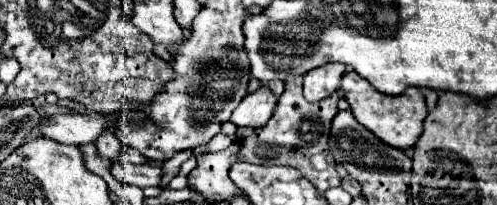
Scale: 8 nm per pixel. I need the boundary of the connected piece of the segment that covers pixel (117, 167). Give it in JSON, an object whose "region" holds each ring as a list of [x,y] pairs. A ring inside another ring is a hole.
{"region":[[[113,162],[111,164],[111,174],[127,184],[127,186],[159,186],[161,184],[161,168],[159,166],[149,166],[149,164],[123,164],[123,162]]]}

